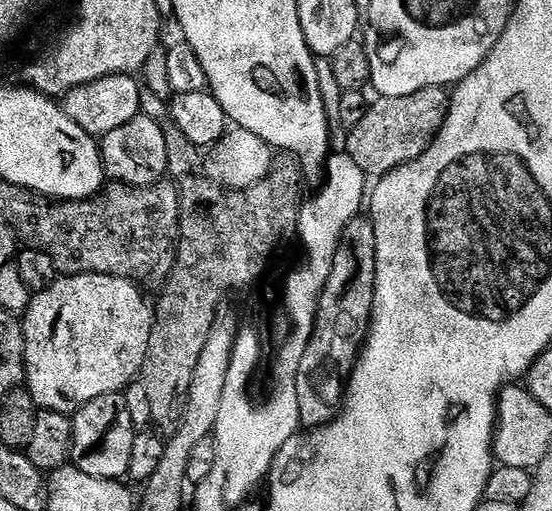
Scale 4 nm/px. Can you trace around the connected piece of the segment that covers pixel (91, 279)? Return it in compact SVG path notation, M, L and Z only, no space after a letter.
M69 274L60 276L49 288L32 297L26 314L22 315L23 365L25 389L30 392L39 410L74 415L89 400L126 391L140 377L145 356L149 352L149 336L153 310L143 299L136 283L108 274Z

